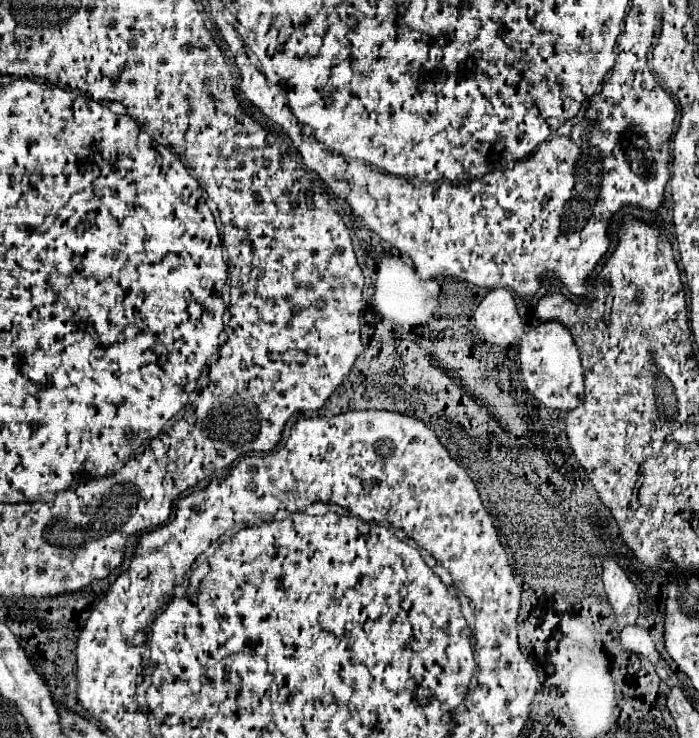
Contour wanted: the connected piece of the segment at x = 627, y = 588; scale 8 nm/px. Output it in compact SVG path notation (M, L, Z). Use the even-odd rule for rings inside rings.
M615 560L603 562L603 584L607 598L617 614L619 628L635 624L639 614L639 592Z

